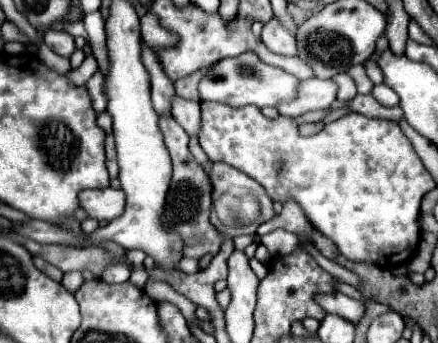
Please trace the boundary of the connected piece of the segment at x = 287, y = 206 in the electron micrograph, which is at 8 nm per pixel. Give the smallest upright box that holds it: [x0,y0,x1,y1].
[257,201,311,235]

